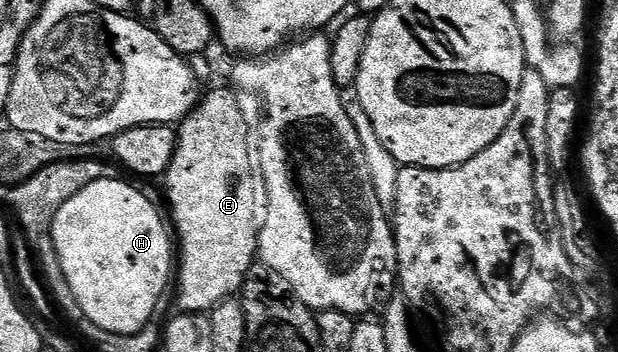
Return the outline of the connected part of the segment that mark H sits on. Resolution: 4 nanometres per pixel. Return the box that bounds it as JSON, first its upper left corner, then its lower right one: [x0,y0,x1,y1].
[52,178,174,336]

